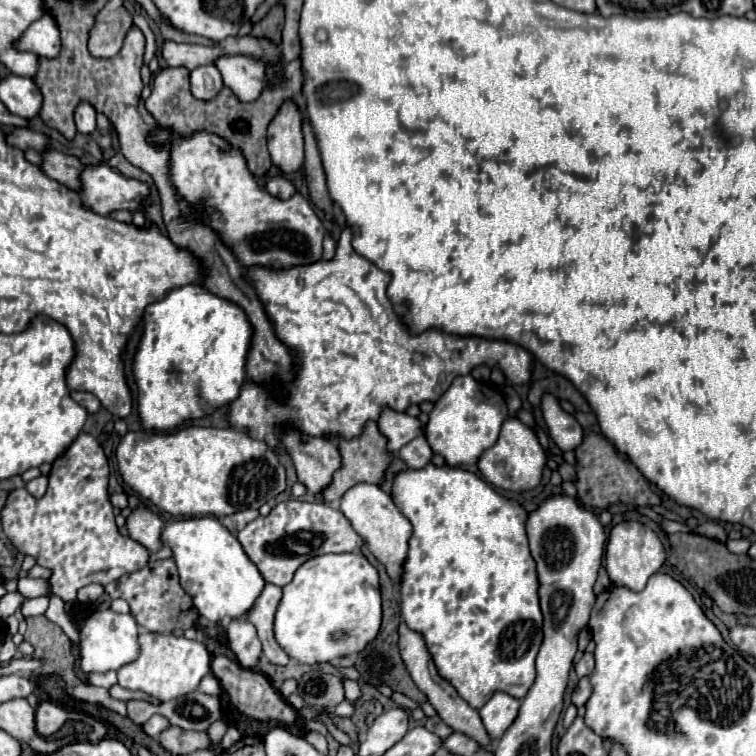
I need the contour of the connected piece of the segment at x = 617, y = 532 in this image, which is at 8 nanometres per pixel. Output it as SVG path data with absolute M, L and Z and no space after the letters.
M624 520L616 526L612 526L604 558L606 558L606 572L612 580L612 584L628 586L630 590L640 592L646 586L648 578L654 572L658 572L658 568L664 564L666 552L664 552L664 546L662 546L658 534L652 528L644 526L638 520Z

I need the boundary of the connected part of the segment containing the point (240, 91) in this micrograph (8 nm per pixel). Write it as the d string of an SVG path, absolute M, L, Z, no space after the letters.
M222 56L216 60L224 84L242 102L258 100L264 88L264 64L250 56Z

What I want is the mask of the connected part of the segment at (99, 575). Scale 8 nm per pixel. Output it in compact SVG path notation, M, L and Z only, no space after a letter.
M80 434L70 444L52 464L48 478L48 492L38 500L24 488L10 492L2 510L2 524L18 552L34 556L40 566L52 570L52 594L64 602L74 602L82 586L92 582L106 586L148 564L150 552L136 540L120 536L116 528L108 502L108 460L90 434Z

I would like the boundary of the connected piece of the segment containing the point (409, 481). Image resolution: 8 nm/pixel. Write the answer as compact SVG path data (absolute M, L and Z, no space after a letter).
M426 464L420 470L402 470L394 476L392 482L392 500L398 506L398 510L410 520L412 524L412 536L408 540L408 554L406 554L406 562L402 564L402 576L400 576L400 584L398 584L398 592L400 592L400 612L402 612L402 620L406 622L406 626L418 634L422 634L428 654L438 670L438 674L452 684L452 688L458 692L458 696L462 696L472 708L480 710L482 704L486 704L486 700L490 700L490 696L494 692L506 692L514 698L522 698L526 696L530 684L534 682L536 670L534 670L534 660L542 642L542 612L540 612L540 602L538 602L538 572L536 572L536 564L534 558L530 554L528 548L528 538L526 538L526 516L528 512L520 506L518 500L506 498L502 494L498 494L490 484L486 484L486 480L478 478L476 474L462 470L462 468L450 468L450 466L436 466L436 464Z

